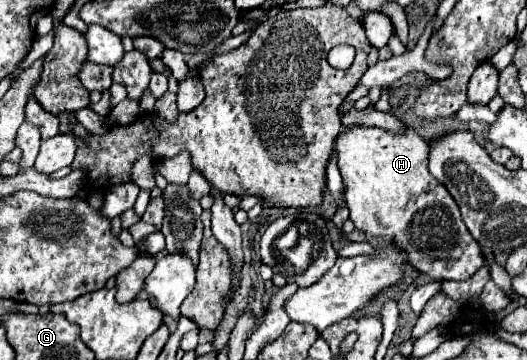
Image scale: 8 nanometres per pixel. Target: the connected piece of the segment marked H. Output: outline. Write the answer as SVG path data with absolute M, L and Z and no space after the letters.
M354 126L338 134L336 156L338 170L344 180L350 220L358 230L368 236L382 236L396 242L406 252L410 266L414 266L422 274L428 274L432 280L468 280L484 266L480 244L470 238L470 232L460 218L458 204L448 194L448 190L430 174L428 142L418 136L416 130L406 128L402 134L392 134L376 126Z

